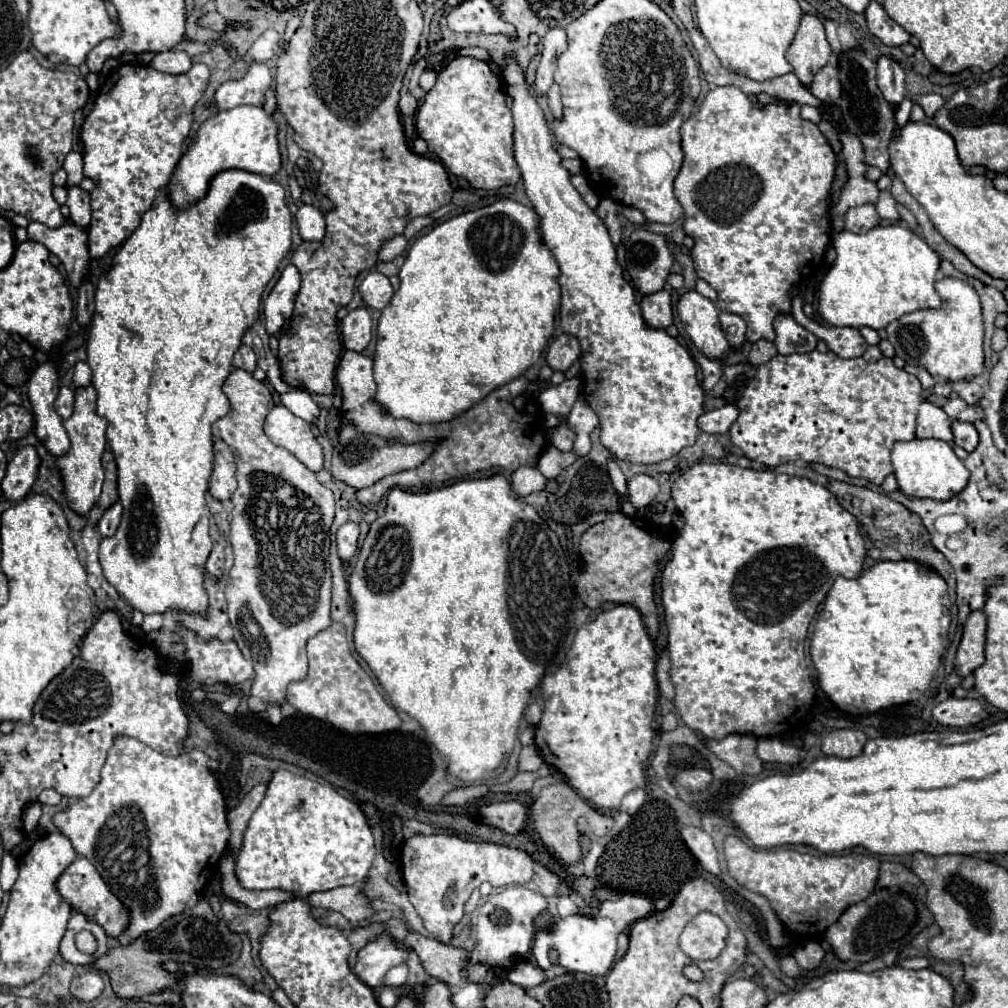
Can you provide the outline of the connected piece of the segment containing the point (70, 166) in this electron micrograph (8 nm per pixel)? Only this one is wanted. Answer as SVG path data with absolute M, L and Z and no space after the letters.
M68 153L66 161L64 161L64 171L68 173L66 187L78 185L84 179L84 175L82 175L82 155L80 153Z

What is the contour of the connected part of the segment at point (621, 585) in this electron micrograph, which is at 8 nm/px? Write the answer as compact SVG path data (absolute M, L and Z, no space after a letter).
M608 513L606 521L592 525L580 539L580 555L586 561L586 569L578 579L578 595L590 609L598 609L604 601L612 603L628 603L634 605L650 633L652 639L656 639L660 631L660 621L654 605L654 577L658 573L660 561L670 551L672 543L650 535L640 519L626 517L624 513Z

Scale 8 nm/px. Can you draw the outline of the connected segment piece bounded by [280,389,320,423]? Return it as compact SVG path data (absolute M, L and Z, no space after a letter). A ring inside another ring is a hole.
M294 389L294 391L288 391L284 395L280 395L282 403L298 417L302 417L304 421L308 423L314 423L318 419L318 405L312 401L310 393L308 391L300 391L300 389Z

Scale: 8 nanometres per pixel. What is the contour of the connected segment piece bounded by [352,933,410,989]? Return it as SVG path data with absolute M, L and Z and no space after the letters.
M382 933L376 935L372 941L368 941L360 951L358 951L358 961L352 967L356 977L366 983L368 987L378 987L382 985L384 975L396 967L408 961L410 951L404 947L404 943L392 939L390 935Z

